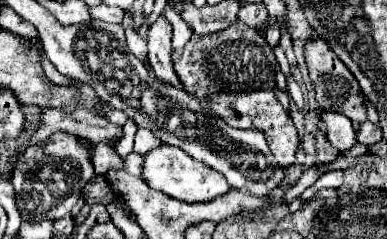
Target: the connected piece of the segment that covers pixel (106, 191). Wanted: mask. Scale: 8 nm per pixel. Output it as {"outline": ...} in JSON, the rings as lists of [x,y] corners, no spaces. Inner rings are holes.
{"outline":[[[97,176],[85,186],[85,202],[93,206],[93,204],[109,204],[109,202],[121,202],[121,200],[111,192],[103,176]]]}

